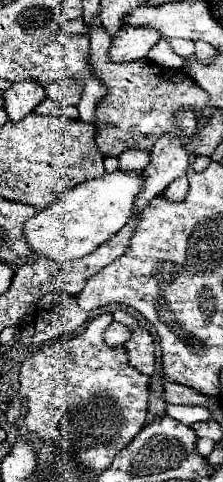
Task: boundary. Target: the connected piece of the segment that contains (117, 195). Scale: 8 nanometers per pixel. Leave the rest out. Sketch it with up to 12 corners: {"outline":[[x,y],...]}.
{"outline":[[142,172],[64,192],[24,222],[54,262],[94,252],[130,220]]}

